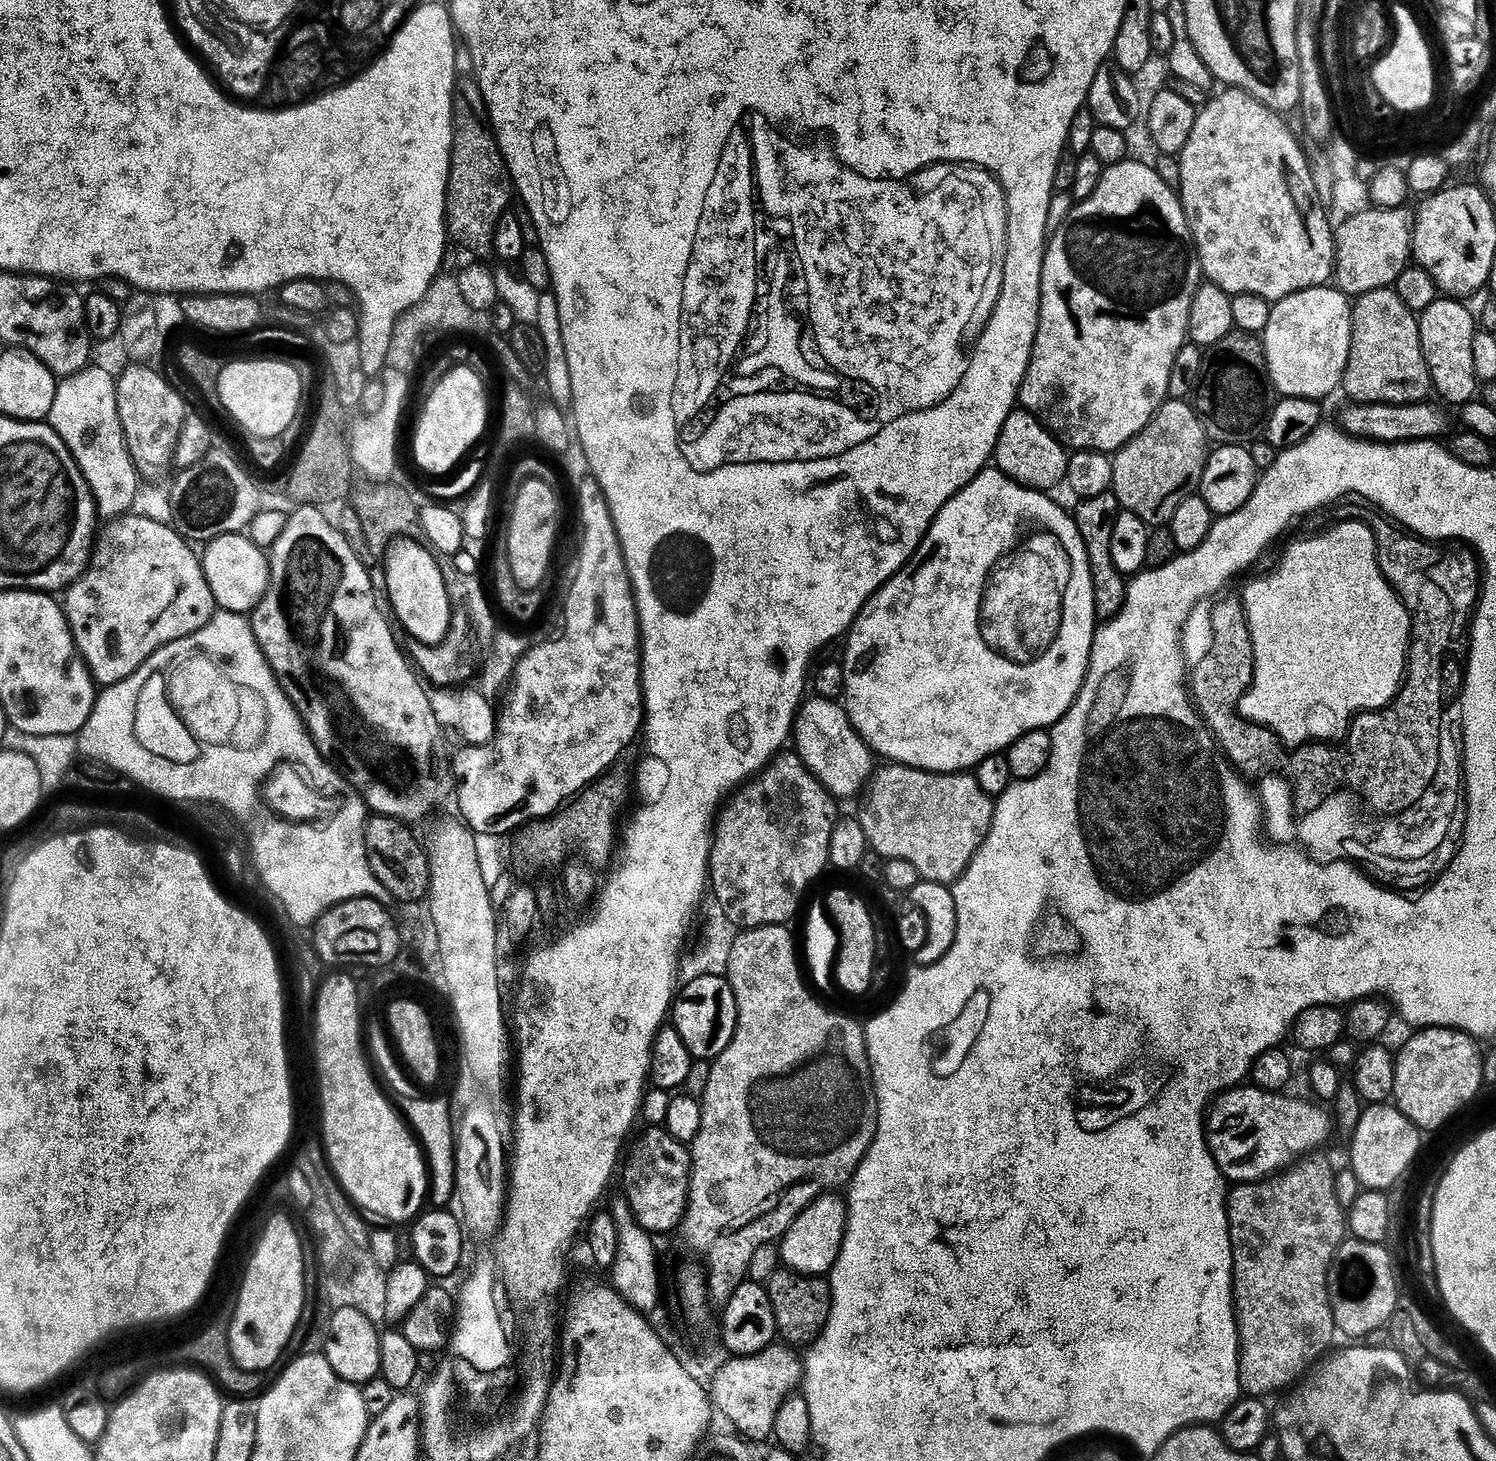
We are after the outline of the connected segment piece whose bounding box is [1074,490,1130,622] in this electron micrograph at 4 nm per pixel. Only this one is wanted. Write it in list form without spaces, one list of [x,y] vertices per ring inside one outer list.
[[[1109,490],[1097,496],[1081,499],[1079,503],[1076,512],[1074,511],[1074,519],[1084,544],[1088,547],[1092,581],[1096,591],[1096,614],[1101,621],[1112,621],[1123,611],[1130,591],[1125,575],[1115,568],[1111,557],[1111,538],[1114,537],[1115,522],[1122,511],[1120,500],[1116,497],[1115,491]]]

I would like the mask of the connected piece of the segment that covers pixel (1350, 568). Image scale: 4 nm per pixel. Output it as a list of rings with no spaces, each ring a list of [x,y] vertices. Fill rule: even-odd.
[[[1352,520],[1349,524],[1340,524],[1329,536],[1316,536],[1313,540],[1300,540],[1288,548],[1284,561],[1277,572],[1256,580],[1245,592],[1242,599],[1246,605],[1248,628],[1252,632],[1252,645],[1254,646],[1254,659],[1256,660],[1256,673],[1253,675],[1252,686],[1245,696],[1241,698],[1240,716],[1259,724],[1261,727],[1271,729],[1281,741],[1292,746],[1308,746],[1313,742],[1336,742],[1339,738],[1347,737],[1348,729],[1353,720],[1361,712],[1379,712],[1381,708],[1389,707],[1400,695],[1404,677],[1408,671],[1408,650],[1412,638],[1412,613],[1384,576],[1380,565],[1380,551],[1376,545],[1376,536],[1367,523]]]

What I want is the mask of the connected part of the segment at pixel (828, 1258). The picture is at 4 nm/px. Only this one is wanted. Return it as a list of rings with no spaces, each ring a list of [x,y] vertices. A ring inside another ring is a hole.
[[[823,1194],[789,1226],[782,1240],[779,1241],[780,1256],[784,1259],[783,1267],[801,1276],[823,1277],[831,1273],[840,1256],[840,1247],[844,1245],[844,1230],[848,1226],[848,1206],[843,1199],[834,1194]]]

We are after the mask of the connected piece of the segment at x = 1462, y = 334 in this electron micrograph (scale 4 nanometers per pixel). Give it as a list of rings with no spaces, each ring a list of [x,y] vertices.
[[[1438,298],[1419,317],[1422,346],[1432,375],[1435,395],[1440,395],[1441,401],[1449,400],[1444,401],[1449,405],[1457,404],[1457,406],[1473,403],[1477,399],[1476,384],[1478,385],[1474,362],[1478,320],[1477,317],[1476,320],[1472,317],[1471,310],[1464,304],[1467,303],[1456,298]]]

